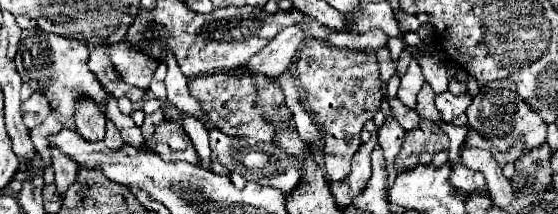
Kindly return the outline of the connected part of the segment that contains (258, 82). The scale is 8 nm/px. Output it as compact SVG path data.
M201 74L199 78L189 80L189 94L201 104L201 110L207 114L207 124L217 126L227 136L249 136L259 142L271 142L275 124L293 118L293 112L285 104L279 82L263 74Z

